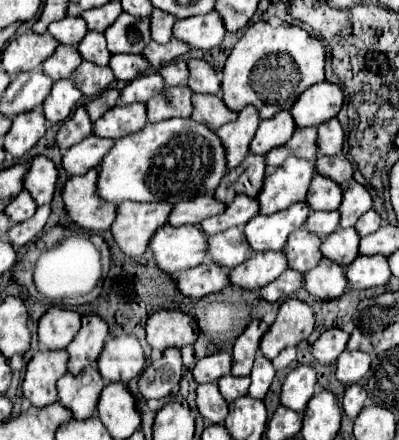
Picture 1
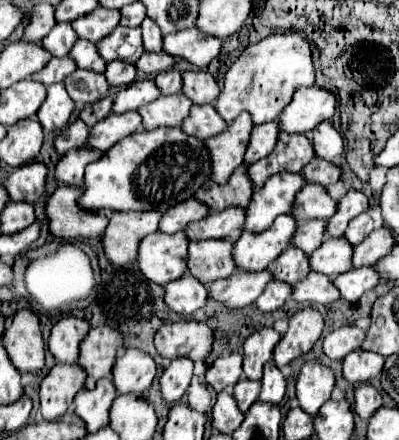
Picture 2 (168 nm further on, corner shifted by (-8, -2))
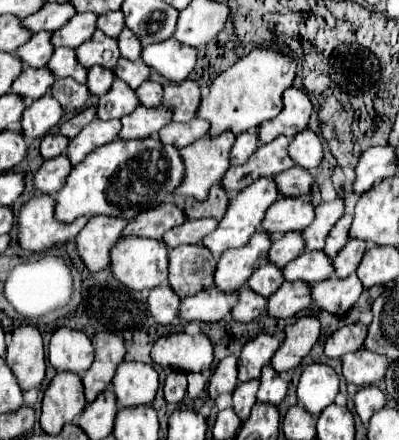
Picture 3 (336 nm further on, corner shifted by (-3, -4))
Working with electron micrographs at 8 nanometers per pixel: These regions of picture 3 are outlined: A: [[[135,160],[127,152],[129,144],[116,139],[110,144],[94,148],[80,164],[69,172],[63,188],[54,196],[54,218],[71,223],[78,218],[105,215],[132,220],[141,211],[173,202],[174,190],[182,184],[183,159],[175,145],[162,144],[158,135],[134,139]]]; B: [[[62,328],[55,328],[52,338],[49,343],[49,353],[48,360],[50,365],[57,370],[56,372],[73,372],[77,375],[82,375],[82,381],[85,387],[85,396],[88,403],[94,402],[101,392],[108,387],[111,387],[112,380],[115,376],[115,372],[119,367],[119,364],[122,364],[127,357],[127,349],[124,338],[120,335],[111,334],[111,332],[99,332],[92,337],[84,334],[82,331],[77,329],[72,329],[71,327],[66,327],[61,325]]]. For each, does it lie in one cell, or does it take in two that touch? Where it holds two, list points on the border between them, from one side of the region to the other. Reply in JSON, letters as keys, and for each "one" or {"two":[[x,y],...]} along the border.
{"A":"one","B":{"two":[[91,338],[93,360],[83,375]]}}

